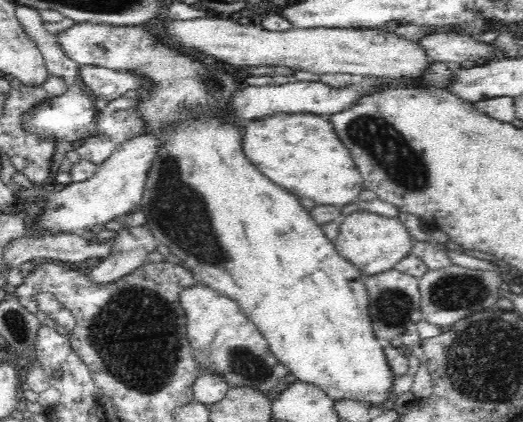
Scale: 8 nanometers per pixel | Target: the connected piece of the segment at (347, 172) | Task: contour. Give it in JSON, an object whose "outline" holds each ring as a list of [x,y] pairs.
{"outline":[[[271,116],[246,127],[246,134],[240,141],[256,170],[296,198],[341,208],[354,203],[364,189],[361,172],[325,116]]]}

